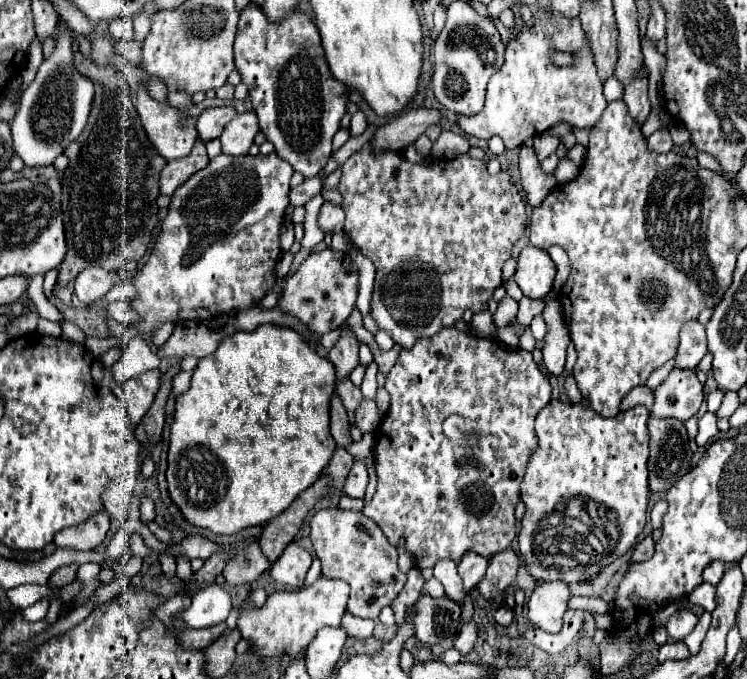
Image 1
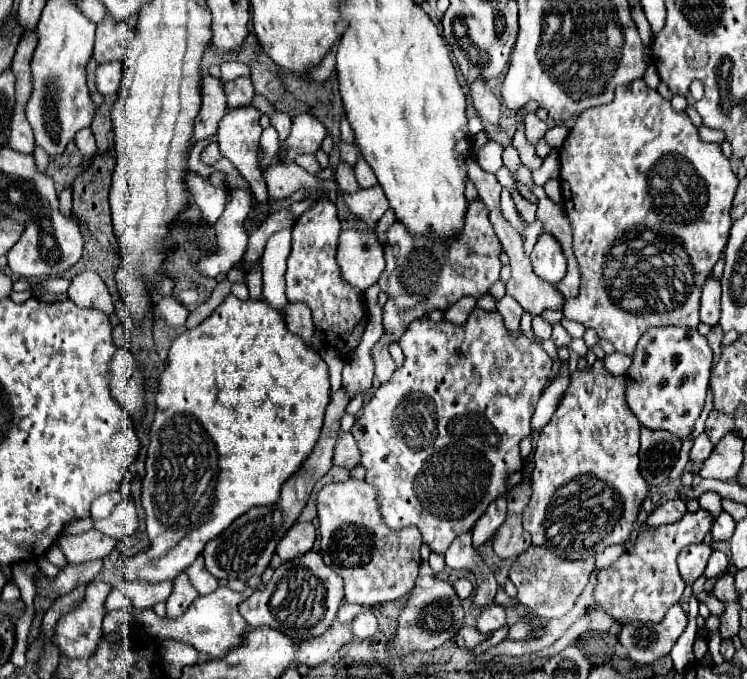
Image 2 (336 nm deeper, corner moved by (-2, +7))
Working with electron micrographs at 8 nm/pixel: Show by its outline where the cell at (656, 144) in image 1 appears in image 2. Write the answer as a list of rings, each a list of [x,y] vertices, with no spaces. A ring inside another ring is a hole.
[[[702,125],[702,127],[698,128],[698,131],[704,142],[722,143],[726,140],[725,133],[722,130],[715,130]]]

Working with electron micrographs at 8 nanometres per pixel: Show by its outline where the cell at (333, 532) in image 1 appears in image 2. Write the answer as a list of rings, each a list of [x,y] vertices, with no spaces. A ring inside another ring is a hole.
[[[348,479],[344,483],[328,483],[318,493],[318,523],[320,523],[320,537],[322,537],[320,555],[324,557],[324,563],[344,579],[346,601],[366,605],[366,607],[374,607],[378,603],[406,597],[406,593],[410,593],[410,589],[414,587],[414,581],[418,577],[418,567],[420,567],[422,535],[414,527],[406,527],[402,531],[390,529],[382,521],[376,497],[378,497],[378,491],[370,483],[356,481],[356,479]]]

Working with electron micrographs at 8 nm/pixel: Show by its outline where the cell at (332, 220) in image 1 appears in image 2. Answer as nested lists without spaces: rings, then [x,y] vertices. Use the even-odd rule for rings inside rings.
[[[338,163],[338,169],[336,169],[336,181],[340,185],[340,189],[344,193],[354,193],[358,191],[358,181],[354,177],[354,167],[348,165],[348,163]]]

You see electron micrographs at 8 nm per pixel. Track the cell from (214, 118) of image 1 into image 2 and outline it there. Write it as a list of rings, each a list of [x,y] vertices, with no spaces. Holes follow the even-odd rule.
[[[238,77],[234,81],[224,83],[226,85],[226,99],[228,99],[228,107],[236,109],[236,107],[244,107],[250,105],[254,99],[254,85],[250,77]]]

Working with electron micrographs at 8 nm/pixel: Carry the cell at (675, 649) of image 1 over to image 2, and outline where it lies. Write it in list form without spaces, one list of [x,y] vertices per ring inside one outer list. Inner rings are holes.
[[[674,605],[660,623],[626,623],[618,641],[634,663],[652,663],[672,651],[674,643],[686,629],[686,623],[686,613],[680,605]]]

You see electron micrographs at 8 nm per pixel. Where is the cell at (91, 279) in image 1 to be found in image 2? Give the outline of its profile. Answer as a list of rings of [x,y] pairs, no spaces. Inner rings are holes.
[[[92,271],[78,273],[70,283],[68,297],[82,309],[98,309],[104,315],[114,313],[112,297],[98,273],[92,273]]]

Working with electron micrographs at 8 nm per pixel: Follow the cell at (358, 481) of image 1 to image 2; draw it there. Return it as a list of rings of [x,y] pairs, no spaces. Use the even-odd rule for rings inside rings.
[[[340,431],[338,441],[334,445],[334,459],[332,459],[332,463],[340,465],[340,467],[346,467],[346,469],[354,469],[360,463],[358,445],[356,445],[352,433]]]

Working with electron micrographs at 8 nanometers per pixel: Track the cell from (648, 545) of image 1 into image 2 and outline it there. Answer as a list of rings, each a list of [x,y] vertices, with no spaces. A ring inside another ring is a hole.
[[[672,499],[662,503],[650,517],[648,517],[648,525],[652,527],[660,527],[664,523],[674,523],[678,521],[682,515],[686,513],[686,503],[682,499]]]

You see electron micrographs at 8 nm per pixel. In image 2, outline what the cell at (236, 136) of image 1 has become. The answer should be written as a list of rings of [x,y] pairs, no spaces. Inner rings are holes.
[[[246,105],[242,109],[230,109],[222,121],[220,121],[220,129],[218,129],[218,145],[222,155],[232,161],[232,165],[240,171],[240,175],[250,183],[252,193],[256,197],[258,203],[266,203],[268,201],[268,193],[266,193],[266,181],[260,175],[260,167],[258,167],[258,151],[260,151],[260,135],[262,135],[262,127],[258,123],[260,119],[260,111],[254,105]]]

